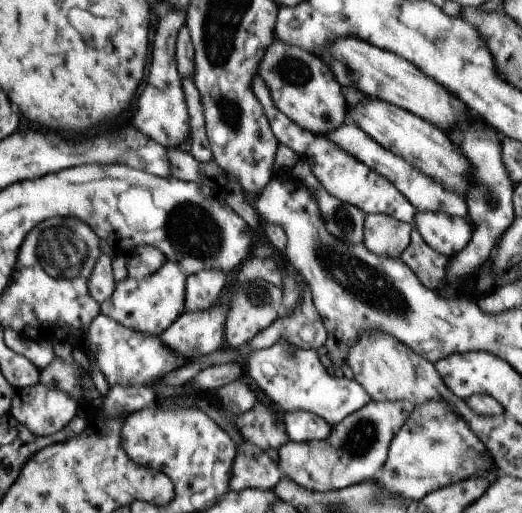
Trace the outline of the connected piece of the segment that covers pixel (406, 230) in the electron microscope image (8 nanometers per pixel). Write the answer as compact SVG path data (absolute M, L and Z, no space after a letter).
M383 213L364 215L361 243L377 256L399 258L409 244L412 226Z

